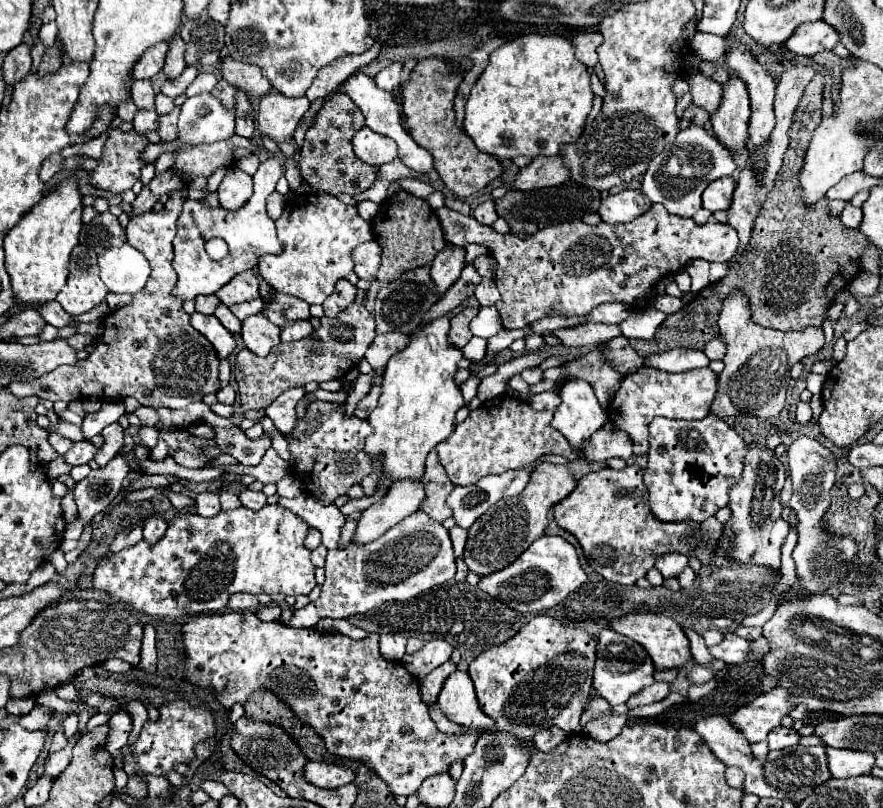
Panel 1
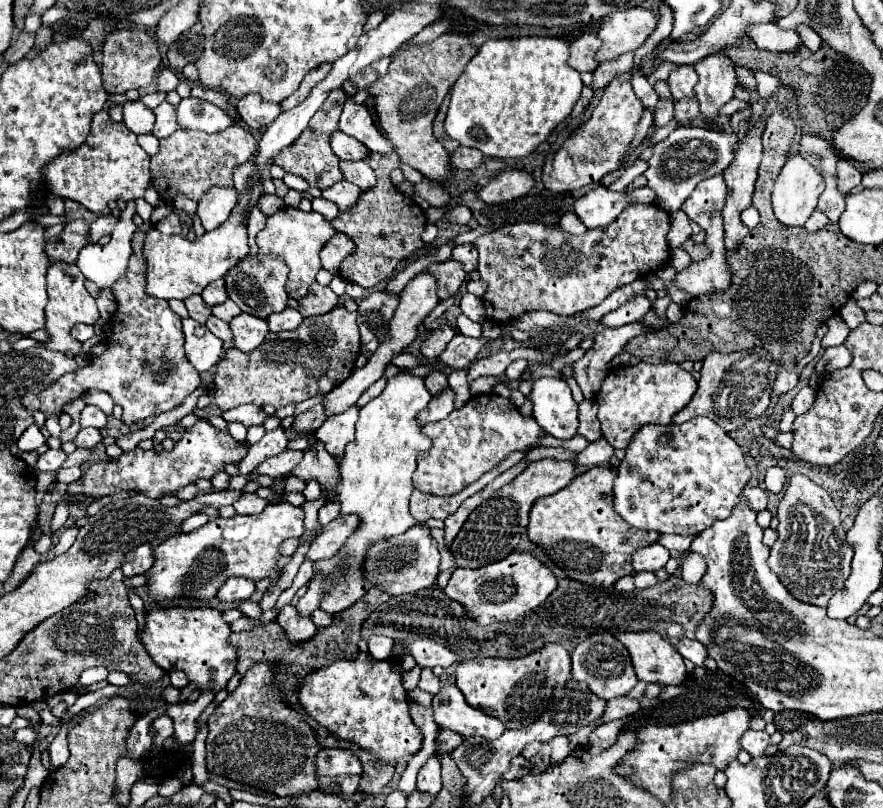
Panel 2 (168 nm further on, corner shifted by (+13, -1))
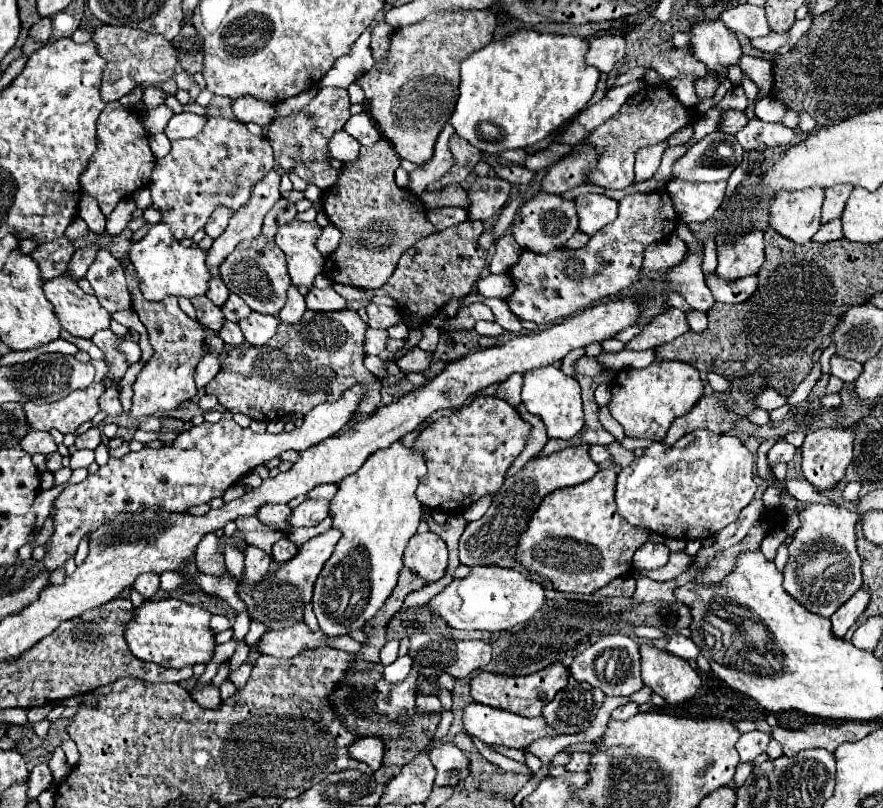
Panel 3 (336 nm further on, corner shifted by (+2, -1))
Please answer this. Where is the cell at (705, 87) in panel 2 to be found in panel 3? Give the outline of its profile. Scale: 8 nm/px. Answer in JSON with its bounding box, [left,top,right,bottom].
[691,19,743,83]

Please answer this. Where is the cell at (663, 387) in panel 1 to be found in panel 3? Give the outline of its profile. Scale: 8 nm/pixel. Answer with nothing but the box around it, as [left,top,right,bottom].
[607,361,703,441]

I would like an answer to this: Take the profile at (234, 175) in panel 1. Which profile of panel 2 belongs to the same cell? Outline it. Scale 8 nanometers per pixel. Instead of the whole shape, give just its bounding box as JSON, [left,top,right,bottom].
[198,187,236,231]

